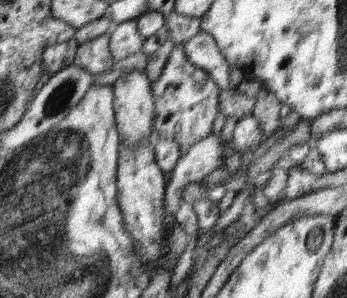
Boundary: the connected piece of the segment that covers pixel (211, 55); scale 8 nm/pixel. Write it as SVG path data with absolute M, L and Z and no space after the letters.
M201 29L185 43L185 55L194 65L205 69L219 89L237 90L238 85L235 87L230 82L230 64L220 52L212 35Z

